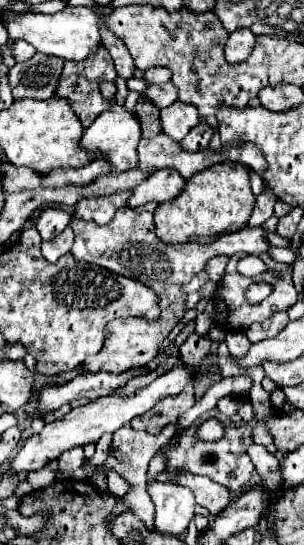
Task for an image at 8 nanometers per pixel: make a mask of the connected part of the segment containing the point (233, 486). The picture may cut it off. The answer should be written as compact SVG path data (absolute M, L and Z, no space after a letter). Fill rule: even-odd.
M217 412L217 418L223 418L223 424L225 424L225 436L217 442L203 442L203 440L197 440L197 434L189 434L189 430L179 438L179 444L175 448L167 448L165 450L165 456L167 456L167 470L169 472L175 472L175 470L187 470L191 474L201 474L201 476L207 476L211 478L213 482L219 482L223 484L225 488L229 488L231 492L235 490L241 490L255 468L247 456L247 446L251 444L251 426L255 424L255 420L249 424L249 426L243 426L243 428L235 428L229 418L225 418L223 414Z

